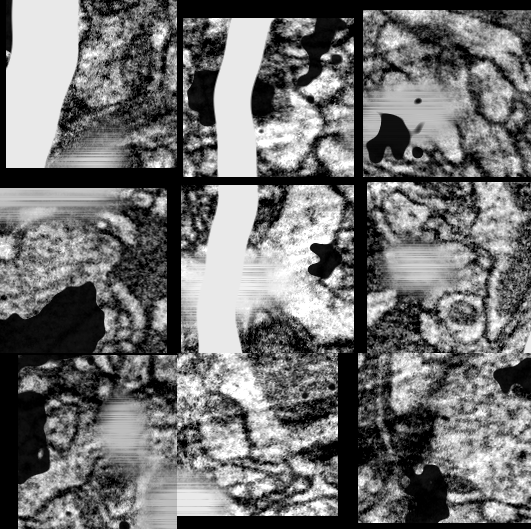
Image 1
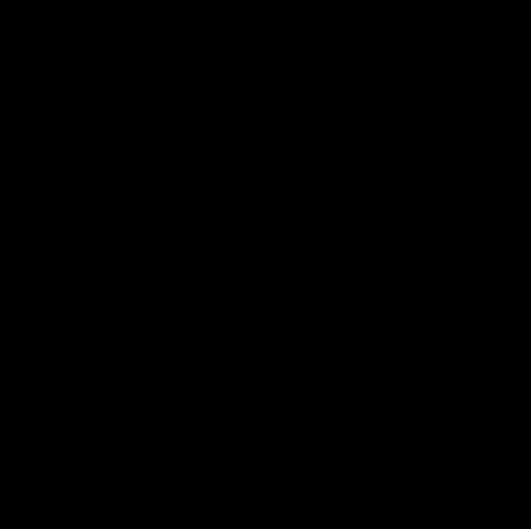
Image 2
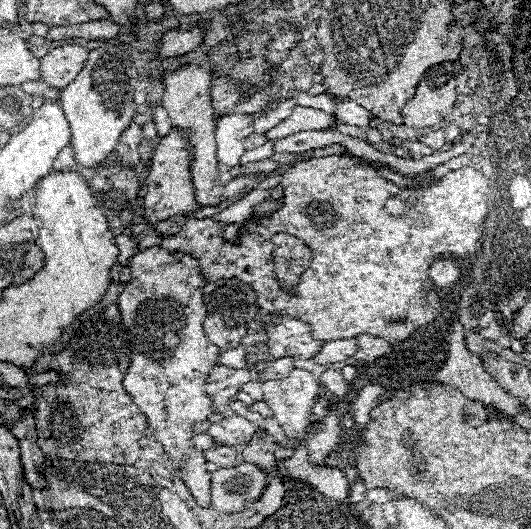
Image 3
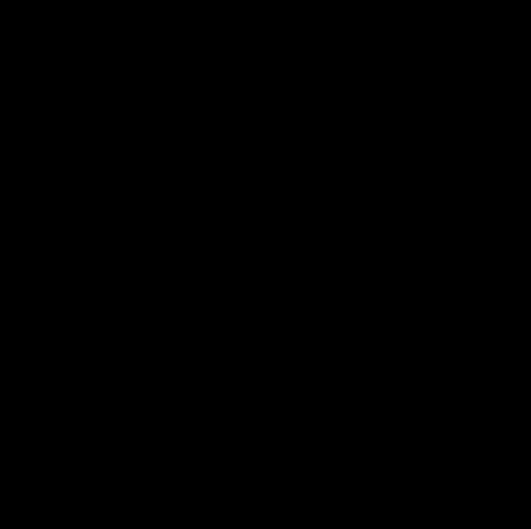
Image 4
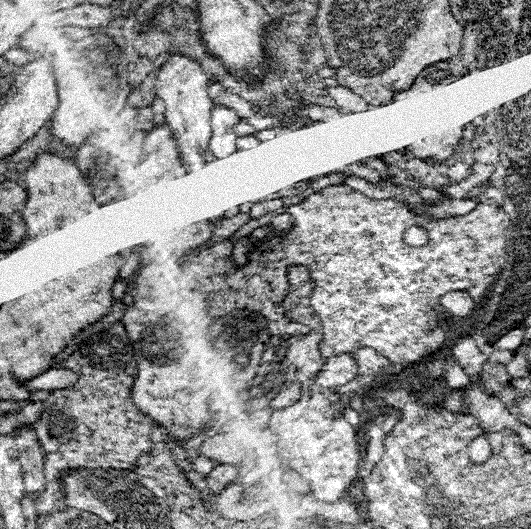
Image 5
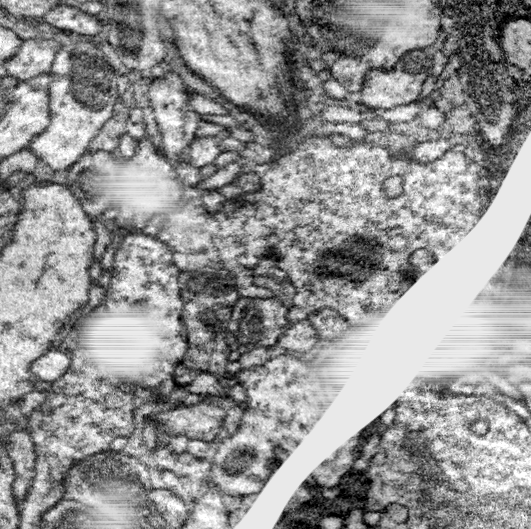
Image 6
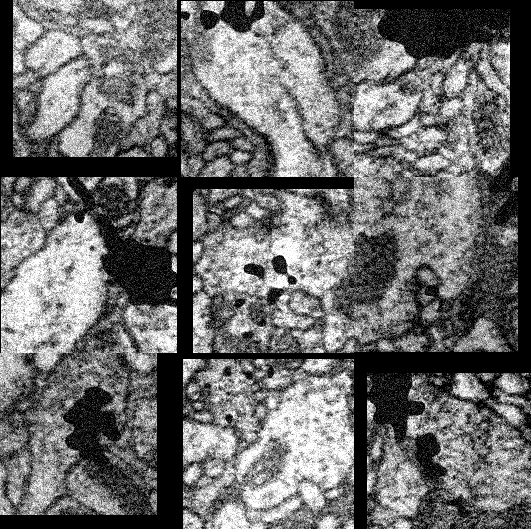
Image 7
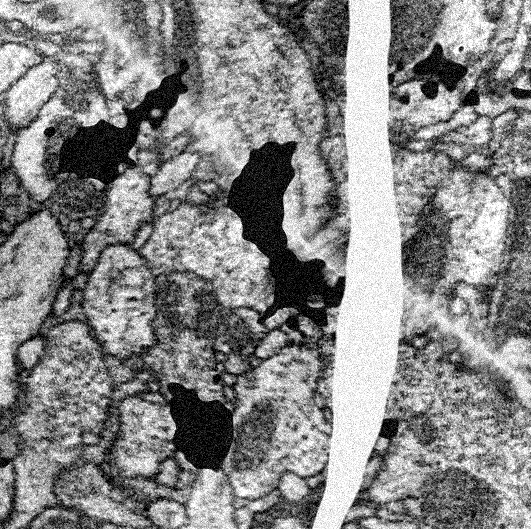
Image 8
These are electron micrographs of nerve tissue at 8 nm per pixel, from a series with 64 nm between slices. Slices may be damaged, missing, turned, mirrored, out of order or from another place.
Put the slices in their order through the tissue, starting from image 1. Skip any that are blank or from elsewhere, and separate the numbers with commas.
1, 3, 5, 6, 7, 8

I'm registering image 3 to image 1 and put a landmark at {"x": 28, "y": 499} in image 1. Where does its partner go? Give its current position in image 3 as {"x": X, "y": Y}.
{"x": 327, "y": 323}

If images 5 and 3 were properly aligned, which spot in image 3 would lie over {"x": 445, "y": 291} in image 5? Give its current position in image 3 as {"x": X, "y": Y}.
{"x": 432, "y": 263}

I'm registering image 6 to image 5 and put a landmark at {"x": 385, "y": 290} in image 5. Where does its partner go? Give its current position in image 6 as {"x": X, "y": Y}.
{"x": 357, "y": 253}

